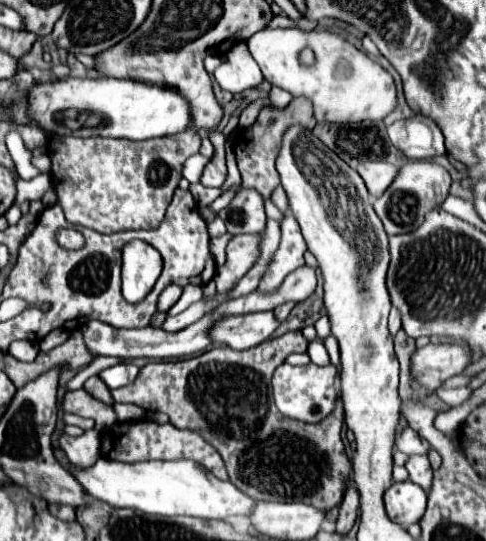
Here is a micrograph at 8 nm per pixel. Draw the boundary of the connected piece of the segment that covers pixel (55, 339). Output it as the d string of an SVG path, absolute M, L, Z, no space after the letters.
M54 329L41 341L41 351L51 351L51 349L55 349L55 347L63 344L69 337L72 335L72 332L67 331L65 329Z

